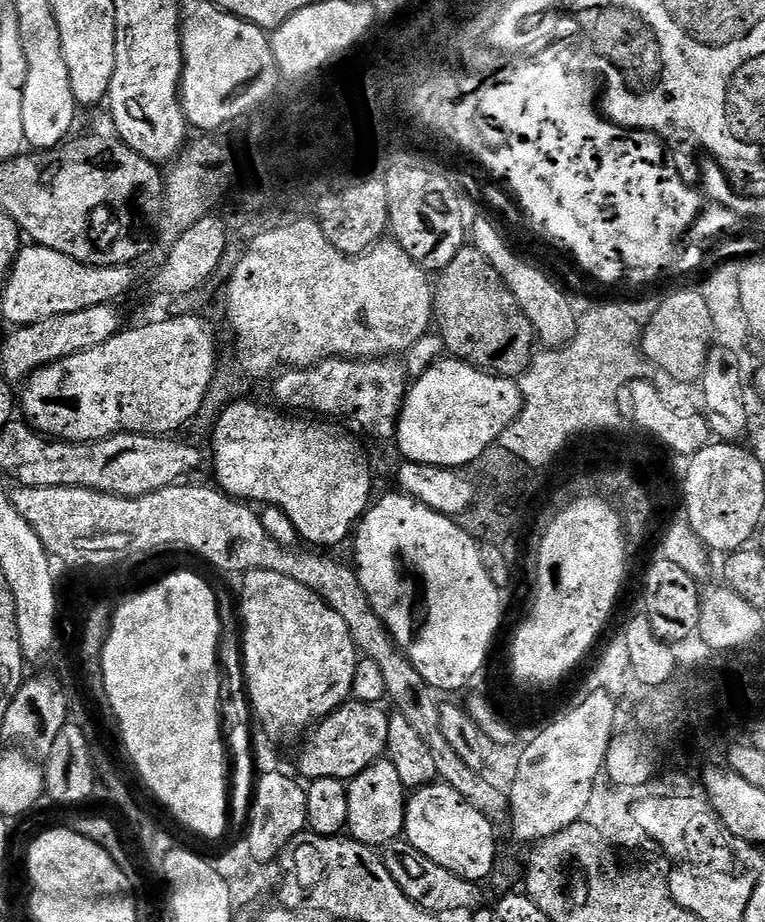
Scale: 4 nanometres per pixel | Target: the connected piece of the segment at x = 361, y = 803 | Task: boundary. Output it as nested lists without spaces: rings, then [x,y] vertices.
[[[386,758],[371,764],[362,774],[347,781],[350,814],[348,815],[347,835],[360,844],[377,850],[386,844],[395,844],[404,835],[404,806],[406,789],[398,770]]]

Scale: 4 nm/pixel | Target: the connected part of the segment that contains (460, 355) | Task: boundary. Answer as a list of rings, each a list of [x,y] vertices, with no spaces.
[[[465,246],[450,262],[450,266],[440,269],[434,280],[434,324],[440,327],[440,336],[449,348],[451,355],[458,360],[465,360],[484,372],[494,376],[519,378],[528,371],[533,359],[532,347],[537,347],[538,337],[532,329],[530,318],[518,306],[514,294],[506,282],[494,270],[494,266],[474,246]]]

